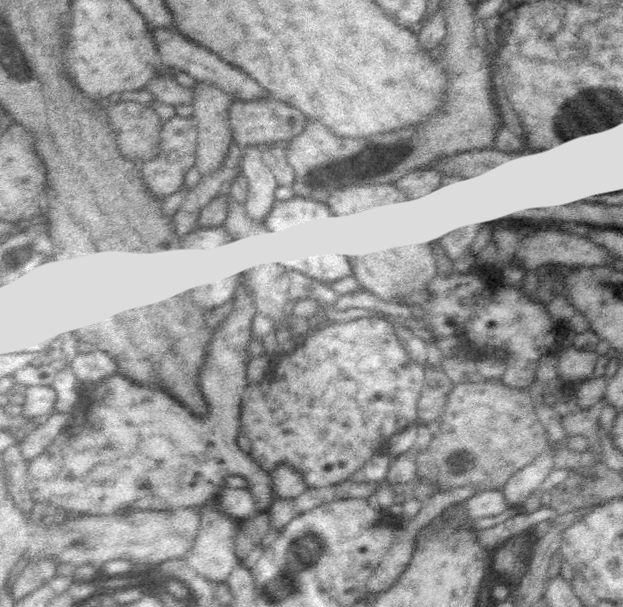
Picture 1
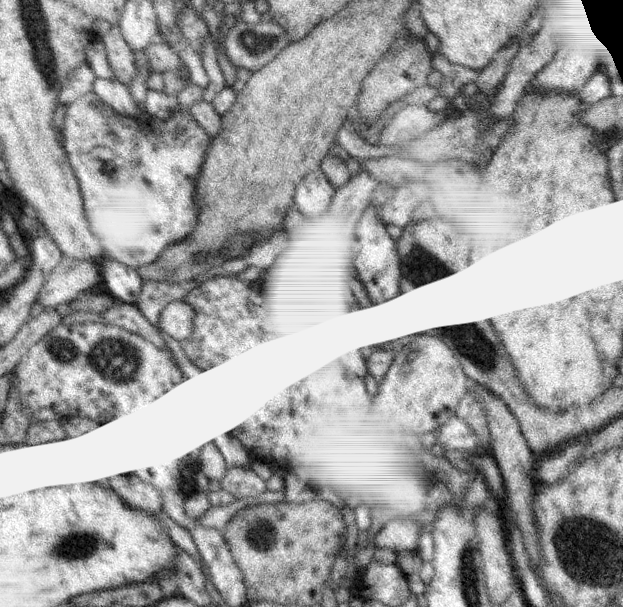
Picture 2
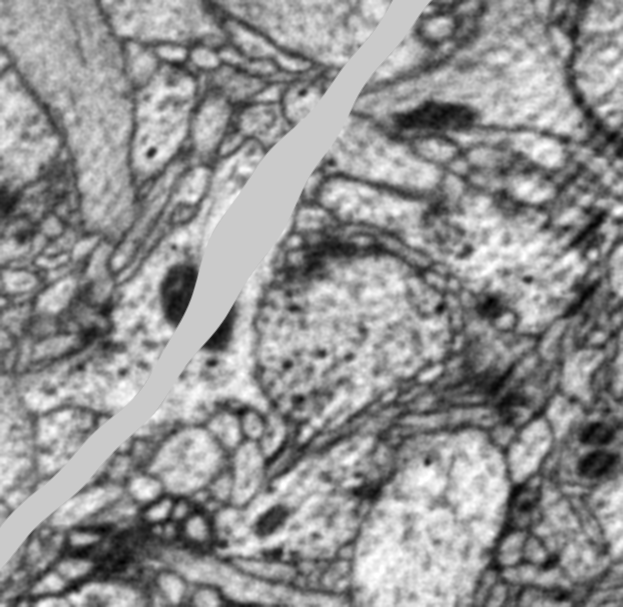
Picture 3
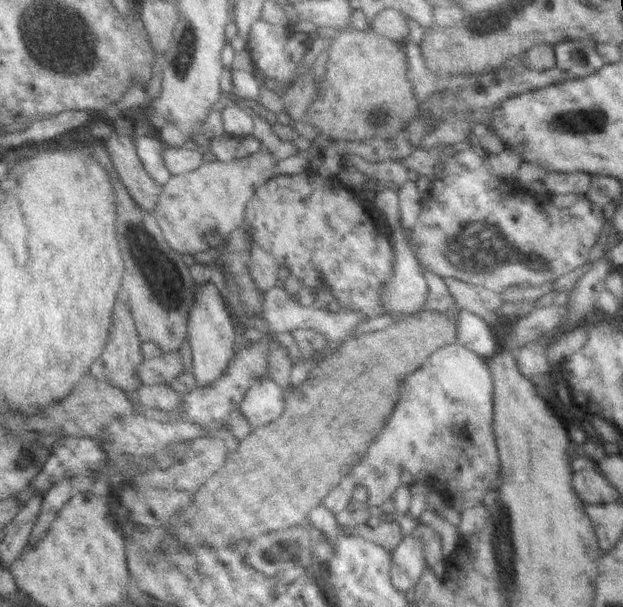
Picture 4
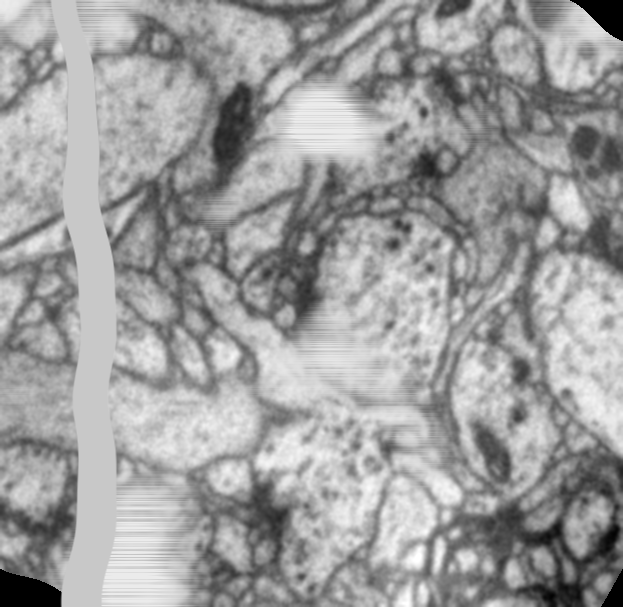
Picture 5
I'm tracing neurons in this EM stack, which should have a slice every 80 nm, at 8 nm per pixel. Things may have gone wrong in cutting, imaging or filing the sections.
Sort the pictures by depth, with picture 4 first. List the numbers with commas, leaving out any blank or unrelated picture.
4, 2, 1, 5, 3

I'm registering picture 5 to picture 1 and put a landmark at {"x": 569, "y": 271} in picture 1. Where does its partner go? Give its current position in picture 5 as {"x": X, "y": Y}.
{"x": 397, "y": 50}

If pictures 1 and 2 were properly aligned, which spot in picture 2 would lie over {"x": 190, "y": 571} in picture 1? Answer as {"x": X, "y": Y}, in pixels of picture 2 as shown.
{"x": 48, "y": 268}

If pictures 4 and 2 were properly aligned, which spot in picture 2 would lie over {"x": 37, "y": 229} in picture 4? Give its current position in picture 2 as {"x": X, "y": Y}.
{"x": 579, "y": 335}

